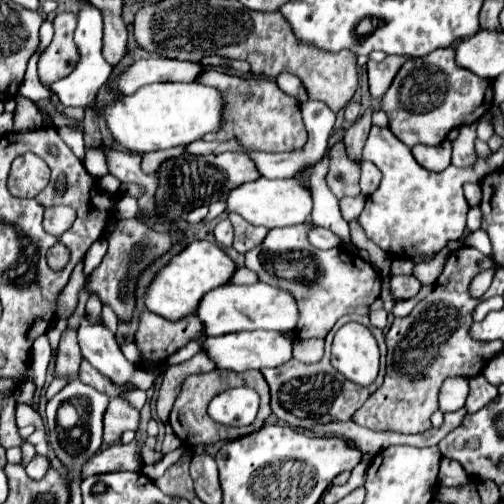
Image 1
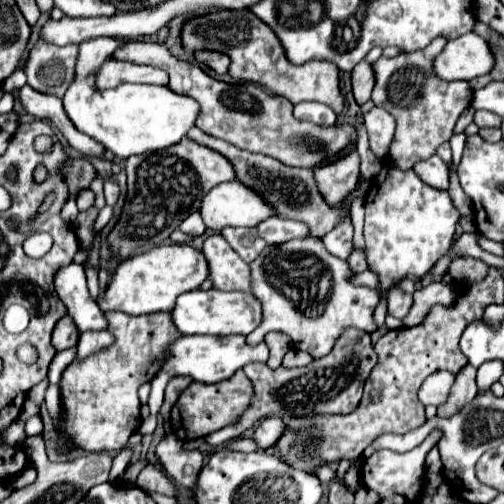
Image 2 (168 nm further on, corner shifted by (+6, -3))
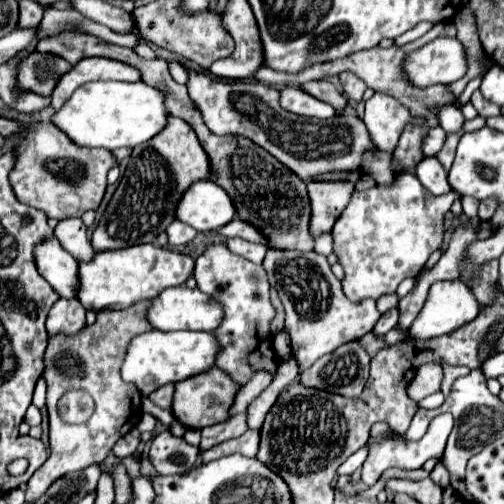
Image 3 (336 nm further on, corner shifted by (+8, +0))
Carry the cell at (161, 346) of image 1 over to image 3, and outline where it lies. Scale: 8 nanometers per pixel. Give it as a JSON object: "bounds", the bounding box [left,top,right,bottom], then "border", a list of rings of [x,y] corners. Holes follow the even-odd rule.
{"bounds":[26,301,154,501],"border":[[[140,301],[122,311],[104,309],[96,313],[96,323],[82,329],[76,337],[50,337],[44,355],[44,379],[48,383],[46,407],[50,417],[50,457],[30,477],[26,501],[34,501],[36,497],[40,497],[40,493],[44,493],[44,489],[48,489],[48,483],[56,481],[56,477],[62,477],[70,471],[80,471],[92,463],[102,463],[110,453],[112,445],[126,433],[130,433],[140,421],[142,395],[136,385],[126,383],[120,377],[120,367],[124,363],[126,349],[132,337],[154,329],[146,317],[148,307],[150,301]],[[70,389],[84,389],[94,397],[94,415],[84,425],[70,425],[58,415],[56,403]]]}

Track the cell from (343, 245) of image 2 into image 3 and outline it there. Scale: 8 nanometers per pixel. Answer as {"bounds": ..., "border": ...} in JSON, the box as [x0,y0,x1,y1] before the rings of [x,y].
{"bounds":[314,233,332,255],"border":[[[322,233],[322,235],[316,239],[314,251],[324,253],[324,255],[330,255],[330,253],[332,253],[332,233]]]}

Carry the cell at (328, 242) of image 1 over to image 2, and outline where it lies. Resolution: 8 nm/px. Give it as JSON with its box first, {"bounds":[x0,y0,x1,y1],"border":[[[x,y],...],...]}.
{"bounds":[256,216,308,244],"border":[[[270,216],[270,220],[262,220],[262,224],[256,224],[256,232],[266,244],[284,244],[292,238],[308,236],[306,224],[296,220],[284,220],[278,216]]]}

